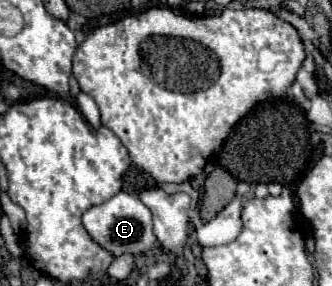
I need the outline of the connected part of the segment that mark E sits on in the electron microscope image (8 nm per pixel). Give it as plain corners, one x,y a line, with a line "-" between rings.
119,192
111,200
87,210
83,214
83,226
89,232
89,236
113,258
119,258
123,254
155,256
159,252
165,252
157,246
157,238
153,234
153,224
151,224
151,210
139,198
127,192

